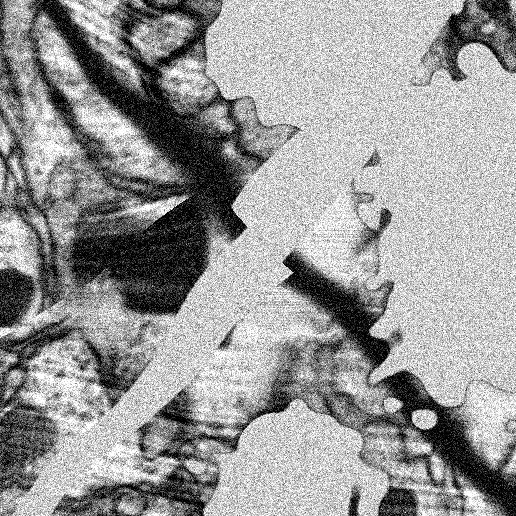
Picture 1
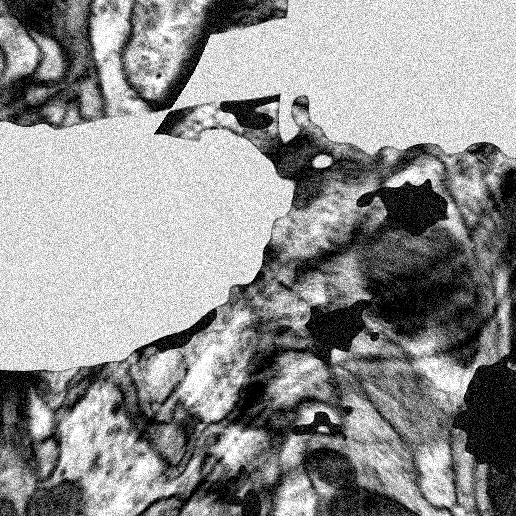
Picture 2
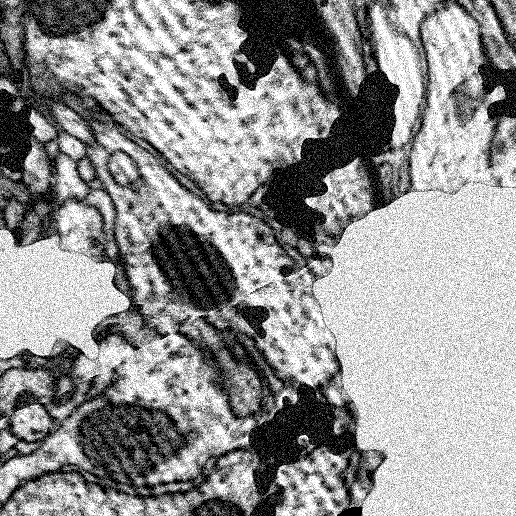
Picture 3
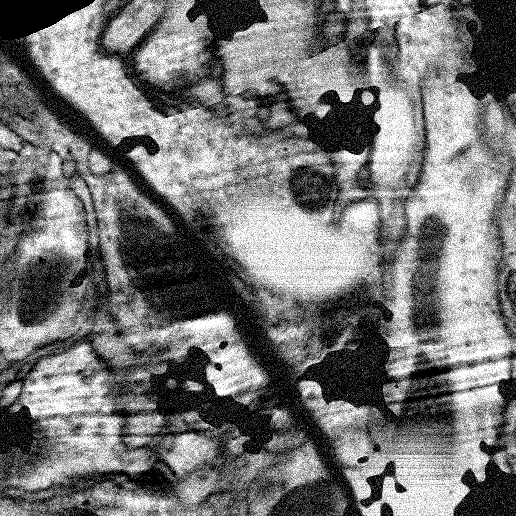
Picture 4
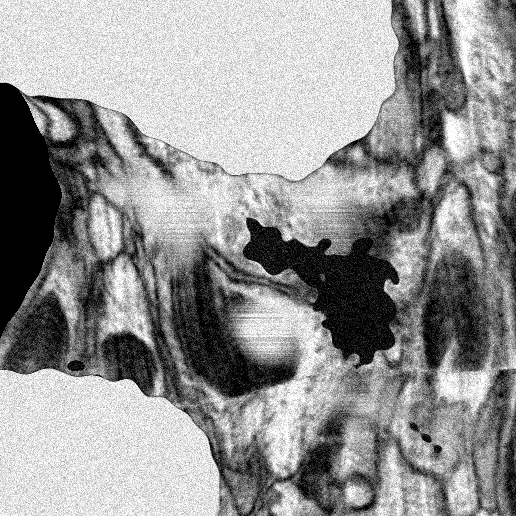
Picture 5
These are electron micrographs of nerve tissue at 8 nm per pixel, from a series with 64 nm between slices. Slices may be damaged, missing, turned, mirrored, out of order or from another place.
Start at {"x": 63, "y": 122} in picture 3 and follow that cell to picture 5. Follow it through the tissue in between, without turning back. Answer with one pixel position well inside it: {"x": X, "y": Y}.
{"x": 111, "y": 160}

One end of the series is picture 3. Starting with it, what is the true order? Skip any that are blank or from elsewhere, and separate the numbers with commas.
3, 4, 1, 5, 2

